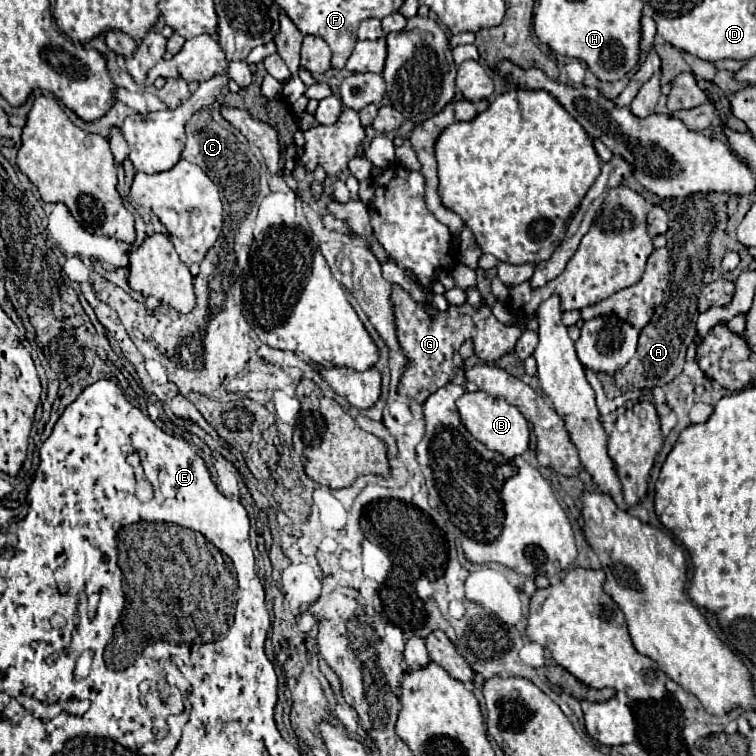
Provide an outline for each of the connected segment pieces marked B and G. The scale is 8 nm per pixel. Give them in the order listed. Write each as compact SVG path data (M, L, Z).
M476 391L476 393L464 393L458 401L456 407L460 411L460 419L462 425L470 431L470 435L474 439L478 439L480 443L484 443L490 451L496 451L500 455L504 455L506 459L514 459L516 455L522 455L528 451L530 445L530 427L526 423L526 419L522 417L522 413L514 407L508 405L504 399L500 397L490 397L484 391Z
M392 287L392 301L396 305L396 331L400 347L404 349L408 357L406 375L400 379L400 395L412 397L420 403L424 403L432 393L436 393L440 387L444 387L456 371L456 363L452 359L454 351L460 349L460 345L472 337L474 351L484 363L498 361L504 353L514 349L514 343L518 341L518 335L522 333L520 327L514 325L502 325L486 303L482 303L480 311L474 311L468 303L462 307L448 307L446 313L438 313L438 319L430 319L418 303L406 295L406 291L398 291L398 287Z

